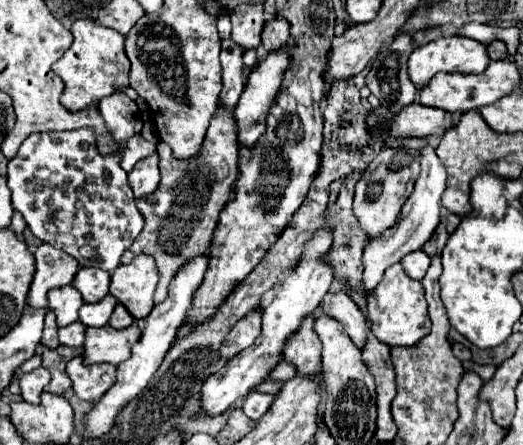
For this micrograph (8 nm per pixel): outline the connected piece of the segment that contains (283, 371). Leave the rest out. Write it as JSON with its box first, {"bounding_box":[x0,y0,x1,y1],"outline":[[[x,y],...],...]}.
{"bounding_box":[270,360,296,382],"outline":[[[282,360],[282,362],[274,368],[274,372],[270,374],[270,380],[282,380],[282,382],[286,382],[286,380],[294,378],[294,374],[296,374],[296,370]]]}

